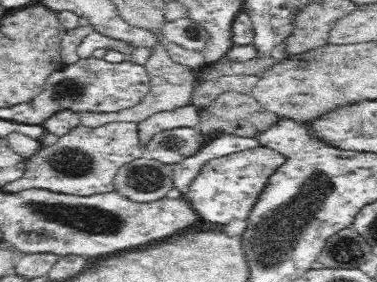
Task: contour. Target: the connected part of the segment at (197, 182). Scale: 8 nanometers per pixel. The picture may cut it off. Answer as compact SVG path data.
M261 145L213 159L204 165L197 178L189 184L189 191L184 199L198 214L201 222L207 220L213 224L229 224L235 219L246 220L267 182L267 177L283 161L284 157L275 150Z

